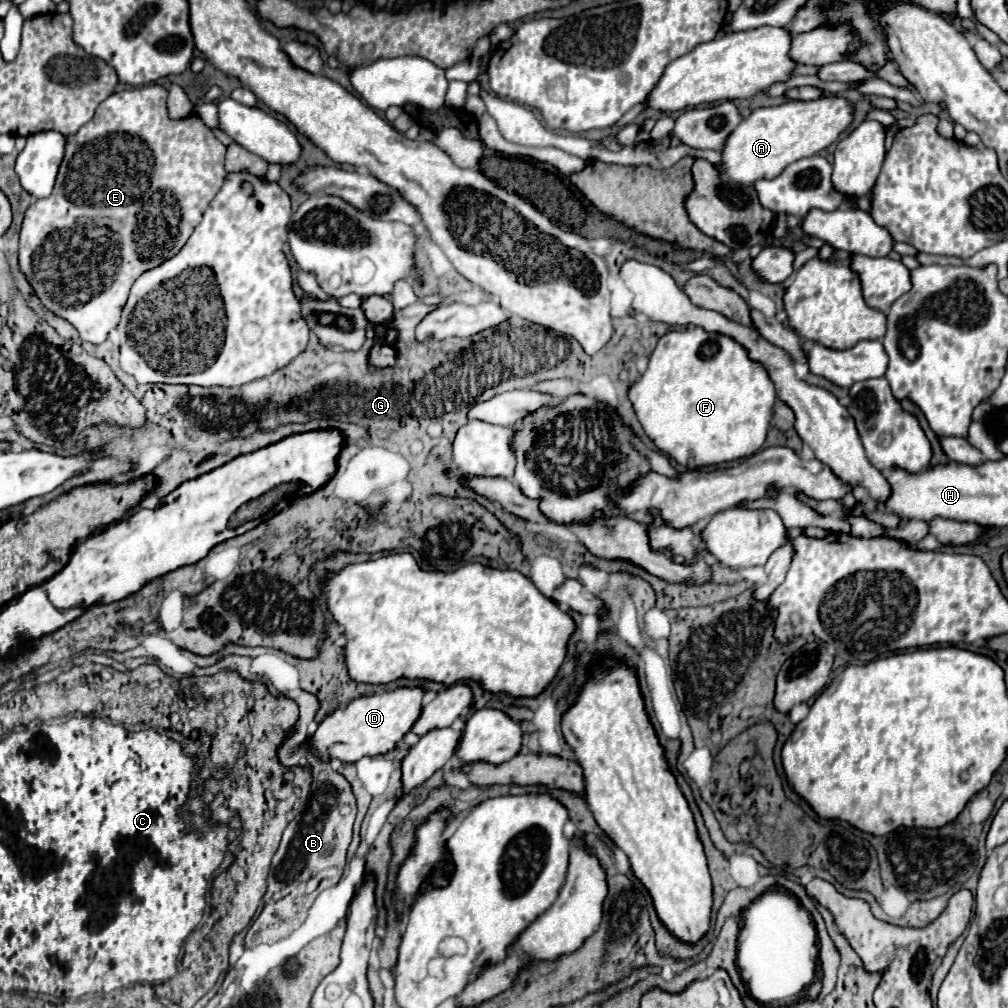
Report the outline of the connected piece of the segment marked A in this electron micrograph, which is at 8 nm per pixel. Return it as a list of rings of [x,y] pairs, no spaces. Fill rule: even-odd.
[[[818,98],[812,102],[786,102],[772,108],[758,108],[748,118],[744,118],[738,128],[728,136],[724,148],[722,148],[722,166],[724,172],[720,172],[720,178],[730,184],[754,184],[758,180],[770,180],[778,176],[788,164],[812,156],[826,146],[830,146],[838,136],[850,126],[852,122],[852,106],[844,98]]]

